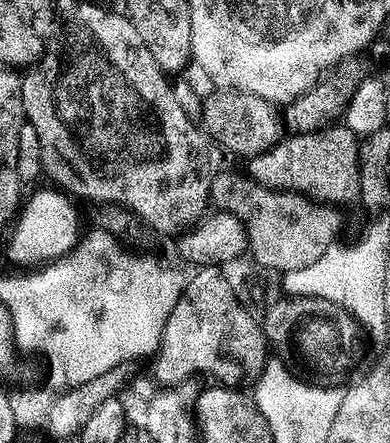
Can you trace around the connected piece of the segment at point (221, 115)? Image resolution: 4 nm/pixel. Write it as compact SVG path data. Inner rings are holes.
M213 91L204 98L200 124L210 138L213 137L225 149L238 153L244 159L258 157L272 149L283 137L283 121L275 110L274 102L264 101L250 93ZM282 131L282 133L281 133Z

